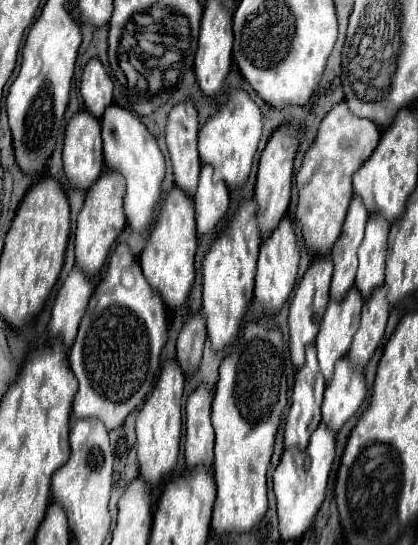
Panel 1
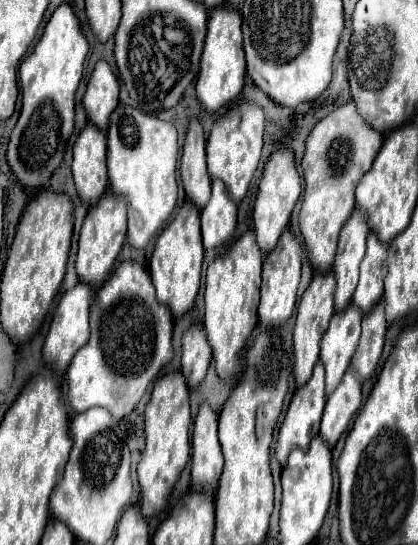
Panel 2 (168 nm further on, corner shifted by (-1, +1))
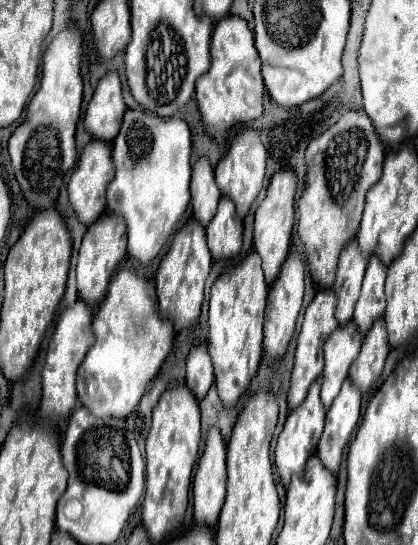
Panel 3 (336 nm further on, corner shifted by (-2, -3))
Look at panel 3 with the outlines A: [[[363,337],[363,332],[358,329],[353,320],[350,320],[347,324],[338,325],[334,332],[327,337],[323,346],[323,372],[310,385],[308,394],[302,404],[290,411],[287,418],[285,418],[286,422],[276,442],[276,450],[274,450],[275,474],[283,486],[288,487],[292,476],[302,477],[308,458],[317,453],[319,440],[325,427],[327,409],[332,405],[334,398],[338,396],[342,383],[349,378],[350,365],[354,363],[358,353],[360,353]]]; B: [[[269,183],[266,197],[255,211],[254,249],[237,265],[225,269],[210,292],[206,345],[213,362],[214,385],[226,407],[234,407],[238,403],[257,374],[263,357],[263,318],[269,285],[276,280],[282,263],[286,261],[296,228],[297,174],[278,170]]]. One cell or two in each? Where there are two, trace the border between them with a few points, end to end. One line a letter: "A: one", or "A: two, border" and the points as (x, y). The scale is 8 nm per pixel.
A: two, border (321, 374), (322, 381), (319, 398), (326, 409)
B: two, border (255, 248), (260, 259), (260, 267), (264, 279), (269, 284)

